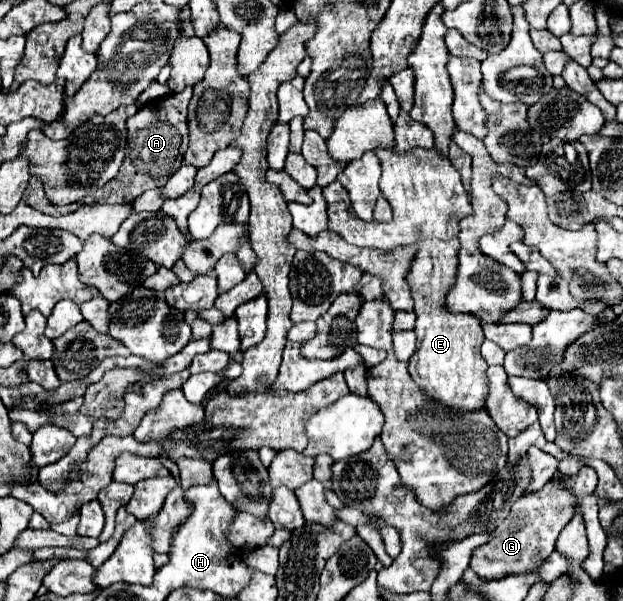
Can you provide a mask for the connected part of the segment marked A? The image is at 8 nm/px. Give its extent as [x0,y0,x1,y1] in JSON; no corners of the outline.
[22,87,192,215]

